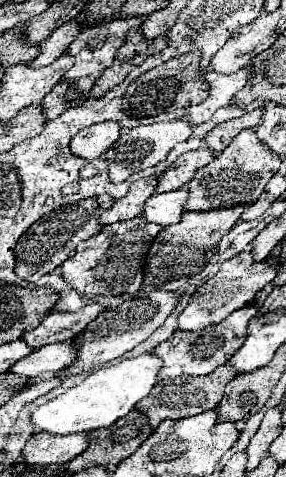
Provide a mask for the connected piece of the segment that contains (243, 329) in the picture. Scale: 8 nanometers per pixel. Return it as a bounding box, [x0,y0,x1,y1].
[154,304,258,380]

